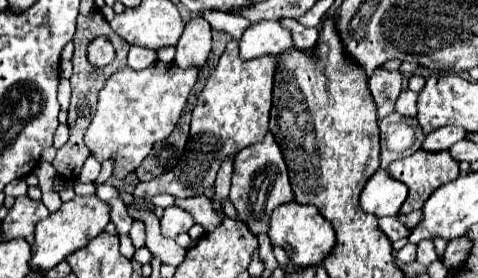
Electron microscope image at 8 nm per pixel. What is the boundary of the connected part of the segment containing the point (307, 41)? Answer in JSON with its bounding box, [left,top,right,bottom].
[279,17,317,51]

